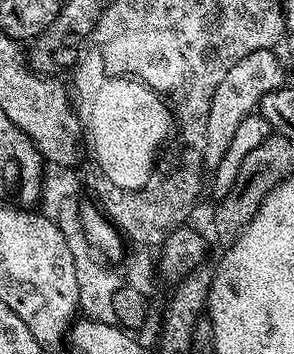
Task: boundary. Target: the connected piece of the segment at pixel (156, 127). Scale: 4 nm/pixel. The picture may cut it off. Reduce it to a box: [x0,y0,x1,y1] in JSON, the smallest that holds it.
[86,77,174,191]

